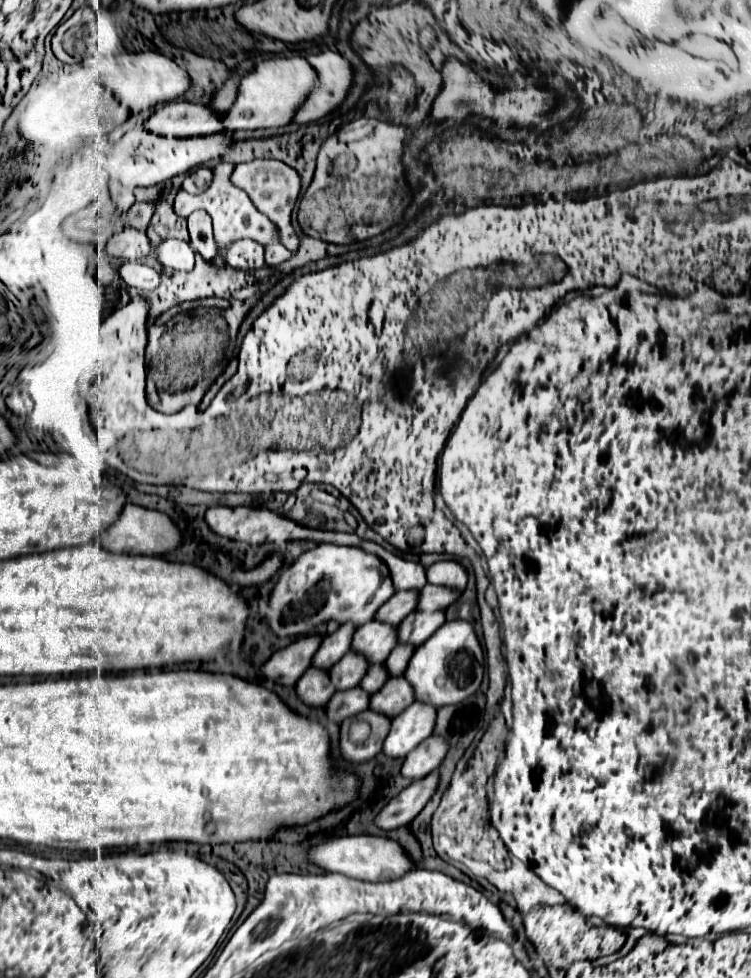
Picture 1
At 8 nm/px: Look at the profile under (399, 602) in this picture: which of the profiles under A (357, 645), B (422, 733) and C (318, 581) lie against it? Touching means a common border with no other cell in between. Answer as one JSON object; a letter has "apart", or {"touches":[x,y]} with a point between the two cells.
{"A":{"touches":[383,622]},"B":"apart","C":{"touches":[381,604]}}

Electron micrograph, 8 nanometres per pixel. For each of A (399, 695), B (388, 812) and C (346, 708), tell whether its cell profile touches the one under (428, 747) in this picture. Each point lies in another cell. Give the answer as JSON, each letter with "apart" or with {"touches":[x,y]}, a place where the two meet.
{"A":"apart","B":{"touches":[424,777]},"C":"apart"}

